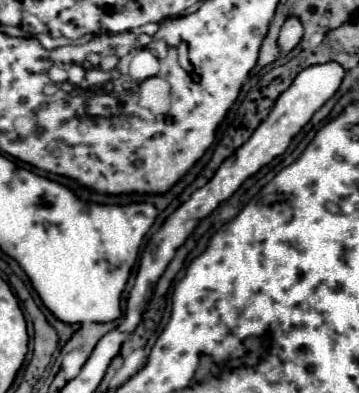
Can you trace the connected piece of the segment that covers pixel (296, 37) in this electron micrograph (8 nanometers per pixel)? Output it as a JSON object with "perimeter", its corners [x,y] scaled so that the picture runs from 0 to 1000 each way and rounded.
{"perimeter":[[[808,43],[808,48],[791,59],[791,69],[786,69],[786,79],[780,79],[780,94],[774,94],[774,120],[780,120],[780,130],[786,130],[786,135],[808,135],[808,130],[836,109],[841,84],[847,84],[841,59],[836,59],[825,43]]]}

